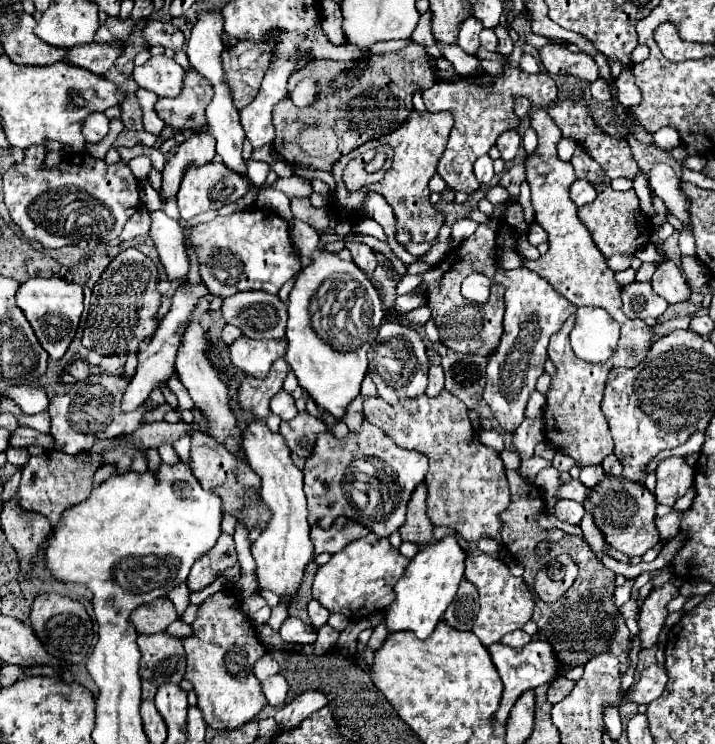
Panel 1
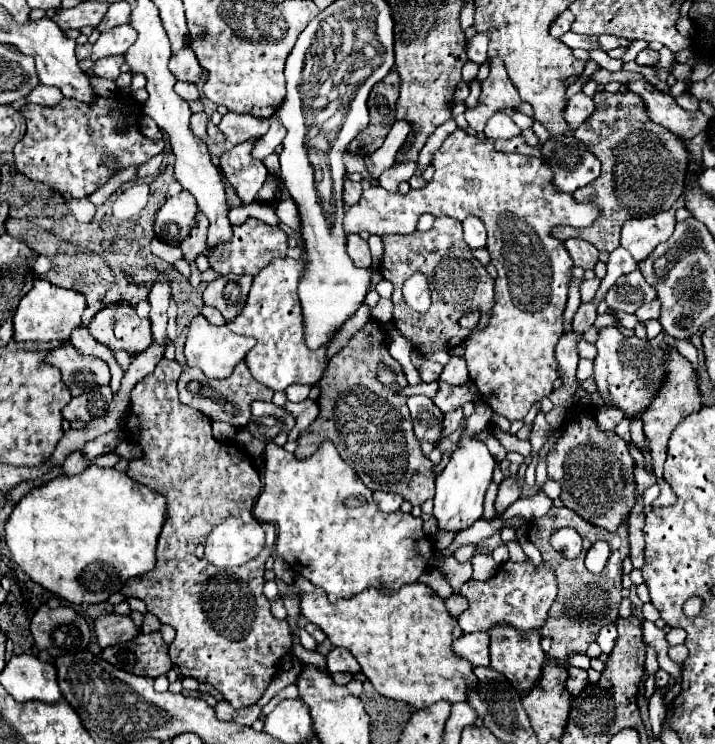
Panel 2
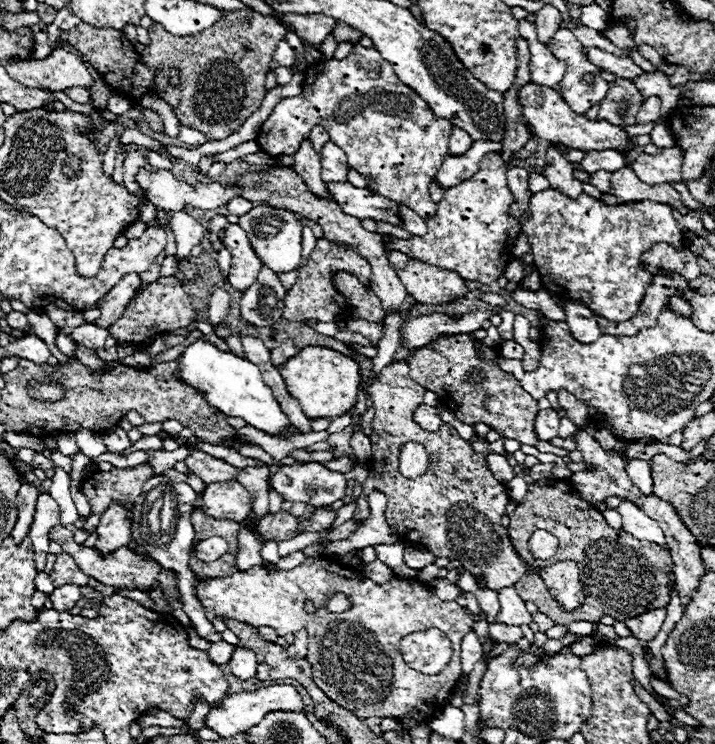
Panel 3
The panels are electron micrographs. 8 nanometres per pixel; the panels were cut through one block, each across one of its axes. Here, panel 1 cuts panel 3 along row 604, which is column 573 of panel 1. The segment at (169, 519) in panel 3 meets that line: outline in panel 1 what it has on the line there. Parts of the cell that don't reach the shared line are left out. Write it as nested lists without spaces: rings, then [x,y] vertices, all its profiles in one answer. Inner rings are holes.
[[[576,180],[572,186],[570,186],[570,198],[576,206],[584,206],[584,204],[590,204],[594,202],[596,198],[596,190],[594,186],[588,182],[588,180]]]

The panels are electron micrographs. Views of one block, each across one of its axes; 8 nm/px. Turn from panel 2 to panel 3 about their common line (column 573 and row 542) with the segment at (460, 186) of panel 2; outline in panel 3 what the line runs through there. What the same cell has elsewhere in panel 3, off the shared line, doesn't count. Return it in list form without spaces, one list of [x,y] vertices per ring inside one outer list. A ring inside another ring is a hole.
[[[212,536],[206,540],[200,540],[196,544],[196,558],[200,558],[202,562],[214,562],[218,560],[224,552],[226,552],[226,540],[220,536]]]

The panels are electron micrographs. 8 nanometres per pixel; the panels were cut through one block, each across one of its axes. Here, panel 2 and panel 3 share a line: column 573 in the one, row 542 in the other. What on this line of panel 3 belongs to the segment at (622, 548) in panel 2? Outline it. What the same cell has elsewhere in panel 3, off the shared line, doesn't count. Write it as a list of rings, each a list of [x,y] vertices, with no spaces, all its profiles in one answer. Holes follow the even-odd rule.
[[[556,480],[548,486],[530,486],[528,496],[524,504],[518,504],[516,510],[510,516],[510,526],[508,526],[508,536],[516,544],[518,554],[527,562],[529,574],[522,577],[520,582],[514,584],[518,590],[520,598],[526,602],[528,612],[542,612],[554,624],[568,626],[572,622],[588,620],[588,622],[598,622],[602,616],[612,616],[618,622],[626,622],[628,618],[634,618],[638,614],[650,612],[654,608],[664,608],[670,602],[670,592],[674,582],[668,578],[668,574],[674,570],[674,560],[670,556],[670,548],[662,548],[654,542],[638,540],[628,532],[614,530],[606,524],[604,516],[586,500],[580,498],[580,494],[572,492],[568,484],[562,480]],[[534,530],[548,530],[554,534],[560,542],[556,556],[548,560],[536,560],[528,550],[528,540]],[[652,554],[660,554],[658,560],[664,560],[664,568],[652,564],[650,558]],[[560,560],[574,560],[580,566],[580,574],[584,580],[584,590],[586,590],[586,604],[582,606],[582,612],[566,614],[560,610],[558,602],[550,596],[550,590],[546,588],[544,580],[537,573],[539,568],[560,562]]]

